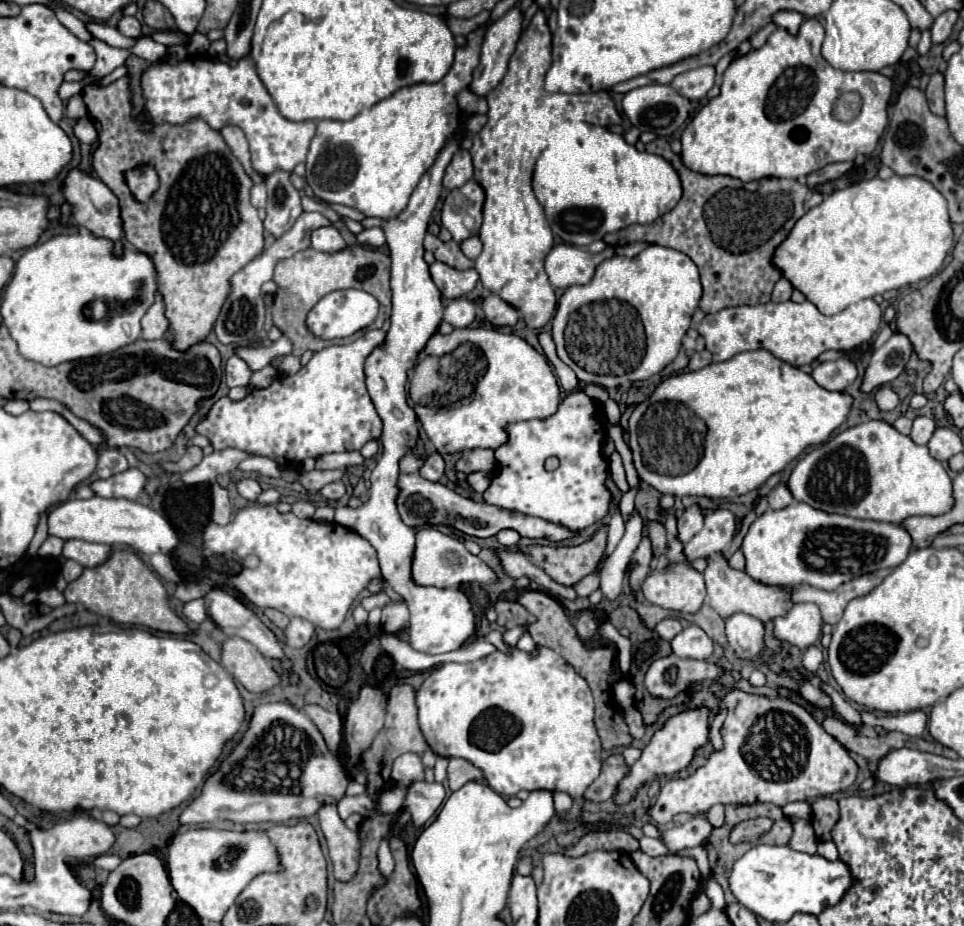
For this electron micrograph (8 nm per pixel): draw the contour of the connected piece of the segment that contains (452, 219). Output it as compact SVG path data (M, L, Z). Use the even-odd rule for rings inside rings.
M469 180L465 186L455 188L455 190L451 190L447 194L447 198L443 202L443 210L441 210L441 222L451 232L451 236L453 236L455 242L461 244L469 236L473 236L473 234L479 232L479 226L481 226L481 208L483 208L483 190L481 190L481 186L475 180ZM467 216L471 216L475 220L473 228L467 228L467 224L465 224Z

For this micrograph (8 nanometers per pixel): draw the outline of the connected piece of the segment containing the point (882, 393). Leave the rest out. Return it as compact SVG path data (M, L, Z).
M883 386L875 392L875 398L877 398L877 404L881 410L893 410L897 404L899 404L899 396L891 390L891 386Z

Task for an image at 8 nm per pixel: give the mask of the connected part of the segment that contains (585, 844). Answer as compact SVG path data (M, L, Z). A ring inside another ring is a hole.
M589 832L575 846L565 848L565 856L577 858L591 850L623 850L633 852L639 848L639 842L627 832Z

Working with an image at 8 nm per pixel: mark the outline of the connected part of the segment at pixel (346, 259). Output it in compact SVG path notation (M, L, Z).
M361 244L343 248L343 252L325 254L315 252L313 248L307 248L303 252L297 252L295 256L281 260L275 266L273 280L279 284L279 290L275 292L273 300L273 322L293 342L293 354L301 356L305 350L321 350L329 344L335 344L335 340L319 340L319 336L311 336L311 330L307 330L307 312L329 292L343 290L343 288L359 288L369 294L373 294L379 304L381 312L379 318L373 322L373 328L379 328L391 314L391 286L389 286L389 270L391 270L391 258L379 250L379 248L367 248Z

